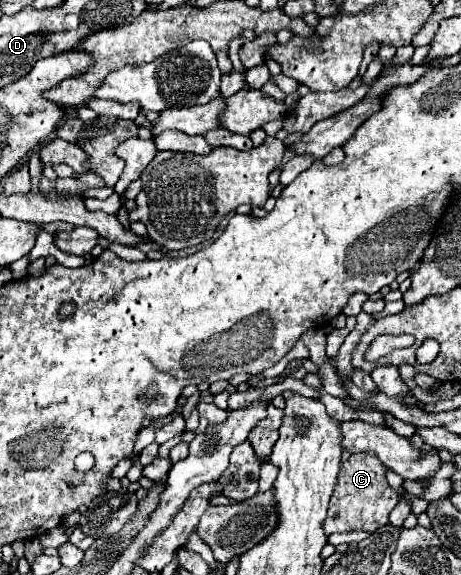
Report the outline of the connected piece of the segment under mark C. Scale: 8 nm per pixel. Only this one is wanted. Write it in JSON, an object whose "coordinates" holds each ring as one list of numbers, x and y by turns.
{"coordinates":[[351,455,339,469,339,483,331,495,329,513,323,521,323,529,327,535,343,533,343,531,357,531,363,529,367,533,377,531,389,521,389,513,395,507,397,491,385,479,385,467,375,459,375,455]]}

